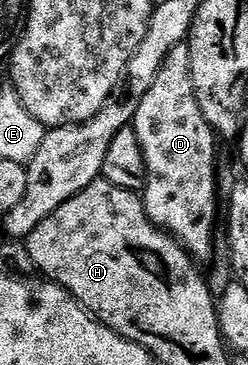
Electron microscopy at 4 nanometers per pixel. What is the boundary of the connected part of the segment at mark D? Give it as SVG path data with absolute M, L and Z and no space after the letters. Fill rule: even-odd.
M187 43L174 46L166 54L166 62L154 78L154 86L146 90L138 110L132 116L130 127L136 132L137 142L144 155L144 182L142 199L144 213L157 228L175 238L193 261L208 260L212 256L212 243L216 240L216 144L218 137L206 122L198 106L190 70L190 50Z

